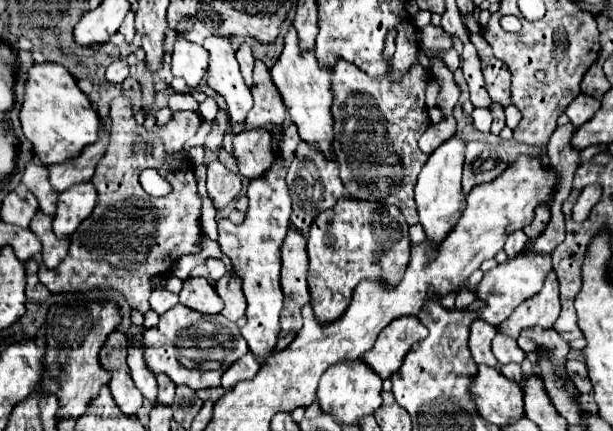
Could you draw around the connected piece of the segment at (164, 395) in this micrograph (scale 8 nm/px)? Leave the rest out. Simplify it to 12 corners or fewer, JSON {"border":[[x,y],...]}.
{"border":[[158,375],[158,403],[172,405],[174,383]]}

